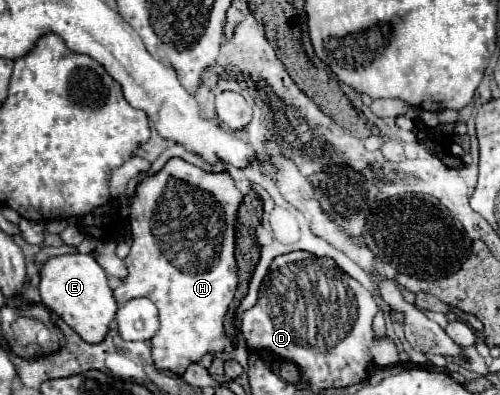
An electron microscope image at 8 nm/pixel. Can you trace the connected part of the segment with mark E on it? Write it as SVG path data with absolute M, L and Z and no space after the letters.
M73 253L73 255L57 255L51 257L41 267L41 285L39 293L43 303L55 311L83 341L101 343L111 329L111 323L117 313L117 301L113 299L113 291L109 287L107 273L95 261L93 255Z

